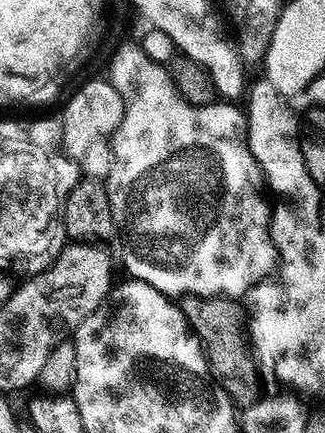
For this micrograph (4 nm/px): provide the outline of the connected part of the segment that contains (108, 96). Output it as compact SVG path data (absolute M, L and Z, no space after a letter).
M109 79L90 80L70 96L60 115L62 150L73 160L79 173L90 178L105 178L114 164L112 141L124 114L122 96L110 85Z

